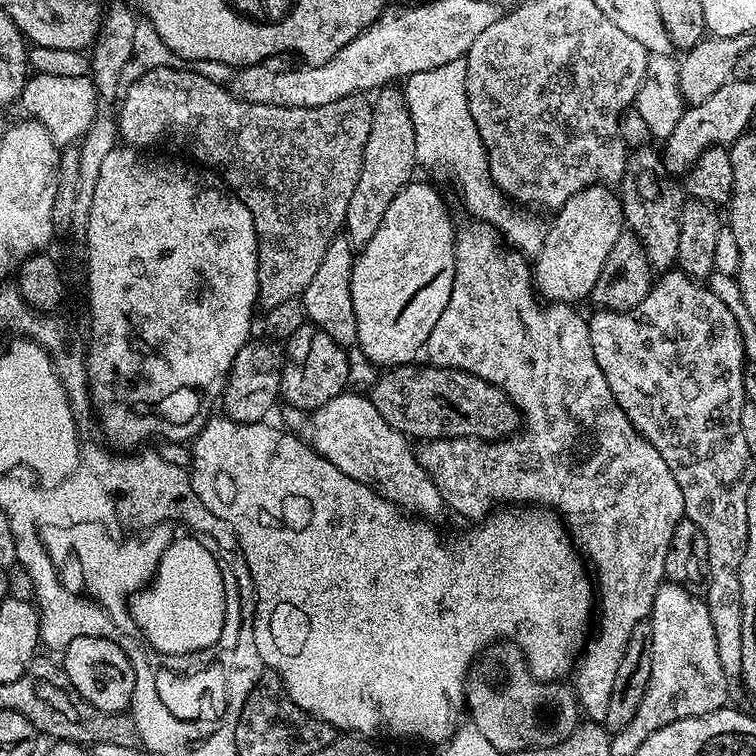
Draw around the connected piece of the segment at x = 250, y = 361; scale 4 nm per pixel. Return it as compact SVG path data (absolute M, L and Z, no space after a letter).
M249 339L248 343L238 350L234 362L228 371L228 379L224 381L224 391L222 393L223 415L234 422L243 424L259 424L265 419L264 416L272 407L276 400L281 399L280 395L280 375L284 365L284 353L281 345L276 342L269 342L267 339Z

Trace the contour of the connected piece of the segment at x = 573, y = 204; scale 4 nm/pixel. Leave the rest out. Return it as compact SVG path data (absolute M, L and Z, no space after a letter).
M592 184L571 196L553 216L542 250L534 258L534 287L545 301L575 305L576 300L591 297L610 249L625 231L624 208L611 187Z

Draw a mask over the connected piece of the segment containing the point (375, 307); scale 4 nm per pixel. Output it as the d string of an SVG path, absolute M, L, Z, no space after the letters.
M413 182L407 184L403 190L396 195L394 202L390 202L390 210L386 210L386 218L382 218L382 226L378 230L378 234L374 234L374 238L370 238L370 242L366 242L366 246L359 249L358 255L352 261L352 277L350 278L350 298L354 298L354 318L358 318L358 338L356 339L356 344L358 348L364 351L364 356L368 360L373 360L376 364L384 364L380 366L395 366L398 364L410 364L413 363L417 358L416 355L421 355L422 349L427 345L428 339L430 338L430 330L434 330L434 322L438 322L438 317L442 315L442 310L446 310L446 302L450 302L450 290L454 286L454 266L456 265L456 230L457 225L452 224L452 216L448 213L448 208L444 205L444 200L431 188L428 184L419 184L419 182Z

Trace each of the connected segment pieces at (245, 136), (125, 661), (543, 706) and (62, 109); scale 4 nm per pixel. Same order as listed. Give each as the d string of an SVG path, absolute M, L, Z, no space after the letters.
M149 67L133 85L123 93L118 104L119 139L125 145L137 150L152 150L155 144L173 144L176 148L185 148L197 165L211 170L250 210L254 218L256 231L256 253L258 254L258 301L261 309L267 310L281 305L286 299L303 297L306 286L310 286L318 266L322 266L322 254L326 254L326 246L334 237L341 235L346 206L350 206L350 194L354 194L354 186L358 186L358 174L362 174L362 158L366 154L366 138L370 138L370 122L372 121L372 104L363 95L357 94L338 98L338 102L326 102L326 106L299 108L298 106L270 106L269 104L251 104L238 98L224 84L215 84L197 70L187 72L184 68L152 68Z
M107 636L74 638L68 643L68 647L63 649L62 667L74 690L82 699L90 702L90 706L107 712L128 712L134 694L134 670L129 653L123 647L120 649L116 643L115 639Z
M507 642L488 645L473 663L466 681L466 706L472 710L471 723L504 754L557 746L582 720L575 691L564 682L535 680L518 645Z
M41 72L29 75L18 101L25 117L37 120L54 138L57 146L68 146L79 141L94 122L96 88L87 75Z

